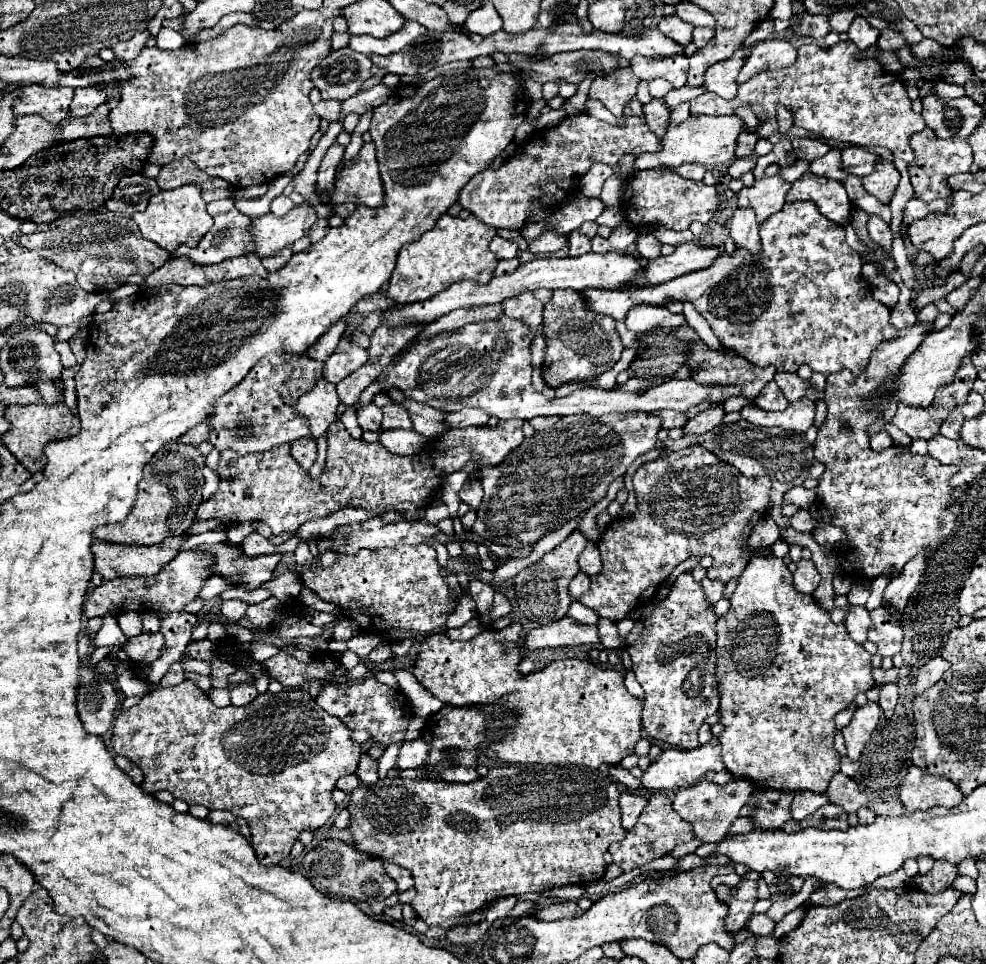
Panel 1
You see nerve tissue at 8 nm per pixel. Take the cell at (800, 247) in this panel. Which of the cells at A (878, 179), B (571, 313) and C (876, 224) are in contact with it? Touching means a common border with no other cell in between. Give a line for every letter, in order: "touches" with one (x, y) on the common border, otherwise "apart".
A: apart
B: touches (595, 312)
C: apart

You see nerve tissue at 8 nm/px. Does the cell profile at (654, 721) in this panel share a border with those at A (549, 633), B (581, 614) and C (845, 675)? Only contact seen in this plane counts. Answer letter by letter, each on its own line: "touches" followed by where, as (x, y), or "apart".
A: apart
B: apart
C: touches (715, 664)

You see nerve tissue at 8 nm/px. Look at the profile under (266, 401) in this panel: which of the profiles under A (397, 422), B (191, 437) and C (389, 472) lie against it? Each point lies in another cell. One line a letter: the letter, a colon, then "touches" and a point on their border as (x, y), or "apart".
A: apart
B: touches (209, 430)
C: touches (253, 452)

